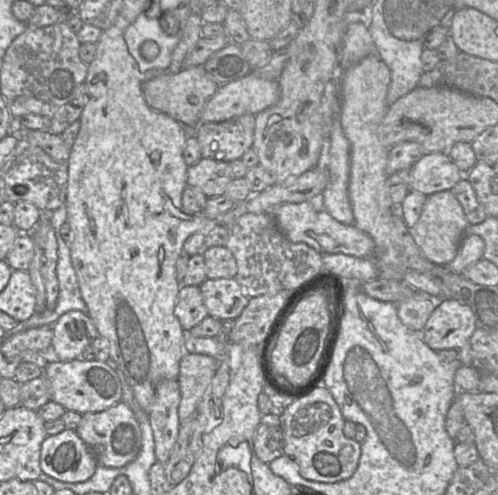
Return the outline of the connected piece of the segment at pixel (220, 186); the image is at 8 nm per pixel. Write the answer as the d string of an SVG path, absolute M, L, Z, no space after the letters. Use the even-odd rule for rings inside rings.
M201 158L188 166L187 186L197 187L208 198L223 195L231 180L231 167L228 162Z

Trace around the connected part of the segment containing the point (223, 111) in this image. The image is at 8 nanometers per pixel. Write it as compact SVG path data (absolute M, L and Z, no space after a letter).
M252 71L218 86L200 115L200 123L221 122L246 113L254 114L273 106L280 99L277 80L267 80Z

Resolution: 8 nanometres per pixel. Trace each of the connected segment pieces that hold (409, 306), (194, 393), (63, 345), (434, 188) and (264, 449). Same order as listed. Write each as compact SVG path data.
M415 292L411 298L398 304L397 313L401 322L410 330L420 333L434 309L441 303L438 297Z
M186 353L181 358L178 375L181 394L178 406L180 423L184 422L196 409L218 365L216 358L204 354Z
M71 310L53 325L51 345L61 361L71 361L91 345L98 331L87 313Z
M433 152L424 154L410 168L410 188L429 196L451 190L464 176L447 152Z
M271 412L261 416L254 434L253 450L265 463L284 454L281 416Z

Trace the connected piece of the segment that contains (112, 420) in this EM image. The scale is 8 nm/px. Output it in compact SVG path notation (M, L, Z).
M121 401L104 411L82 414L75 431L88 446L98 464L106 467L122 467L128 464L137 457L141 449L139 424L133 411Z

